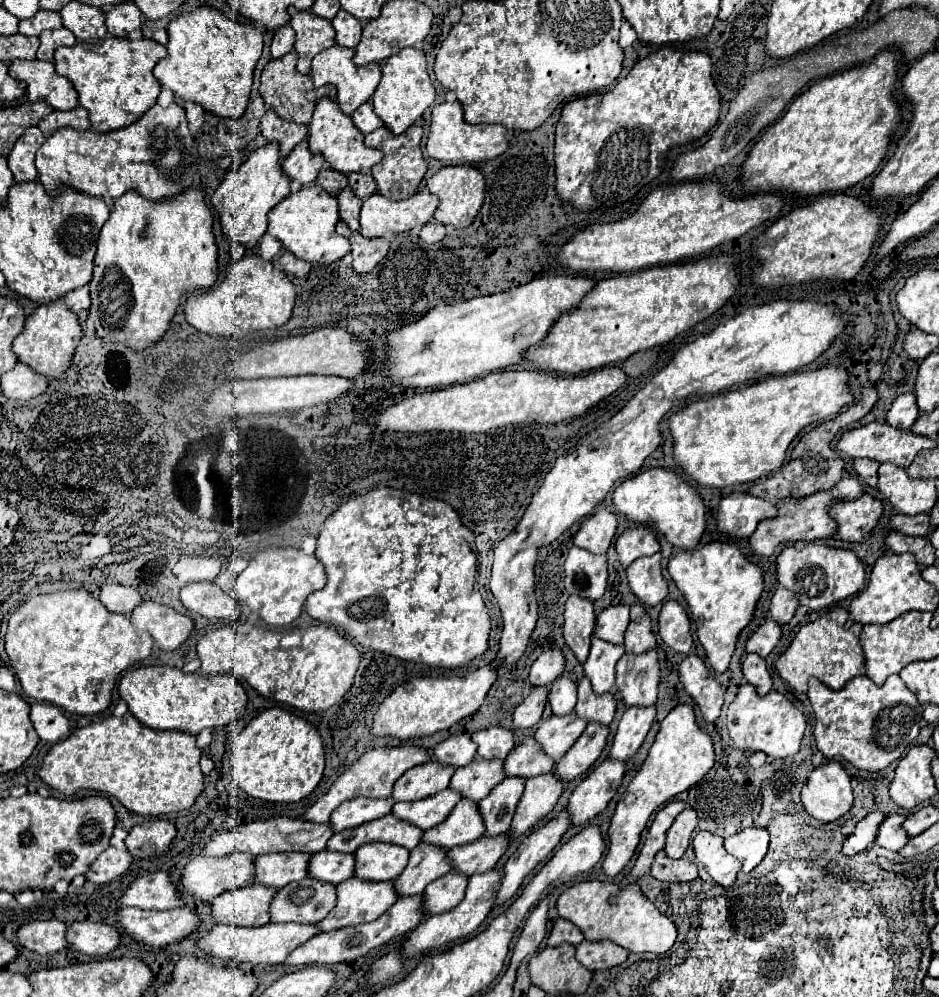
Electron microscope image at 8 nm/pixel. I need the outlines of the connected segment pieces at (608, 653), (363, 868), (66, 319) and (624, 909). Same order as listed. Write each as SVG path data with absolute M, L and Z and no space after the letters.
M592 637L590 655L584 663L584 675L592 683L592 691L596 695L614 693L616 691L616 663L624 655L624 645L604 643L602 639Z
M368 843L368 847L360 847L360 851L354 853L354 877L374 883L392 881L404 871L408 855L410 851L404 851L404 847L392 847L388 843Z
M56 299L52 303L36 307L36 311L26 319L24 331L14 339L12 347L14 353L18 355L18 361L24 361L38 373L46 375L48 379L56 379L72 361L80 337L82 337L82 329L80 329L78 315L66 307L64 299Z
M582 881L574 887L566 889L558 897L556 905L558 905L558 915L562 919L556 919L556 923L552 927L552 933L548 937L550 947L562 945L562 943L578 945L586 937L588 941L606 941L606 939L614 941L616 945L620 945L632 953L660 955L660 953L666 953L676 941L674 923L642 895L642 891L636 883L614 889L614 883Z

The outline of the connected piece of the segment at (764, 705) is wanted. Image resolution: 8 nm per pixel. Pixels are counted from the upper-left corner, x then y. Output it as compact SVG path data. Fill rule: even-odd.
M750 683L742 685L736 699L730 703L726 723L728 723L728 733L738 749L764 751L766 755L780 759L798 753L806 729L804 713L798 707L794 707L782 693L770 691L768 695L760 697Z

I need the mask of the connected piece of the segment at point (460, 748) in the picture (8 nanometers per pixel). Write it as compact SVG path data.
M466 733L452 735L434 749L434 759L438 763L452 765L454 769L472 763L474 757L476 757L476 743L472 743L470 735Z

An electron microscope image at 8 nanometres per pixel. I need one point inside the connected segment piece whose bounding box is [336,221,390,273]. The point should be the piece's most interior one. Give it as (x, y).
(367, 253)

